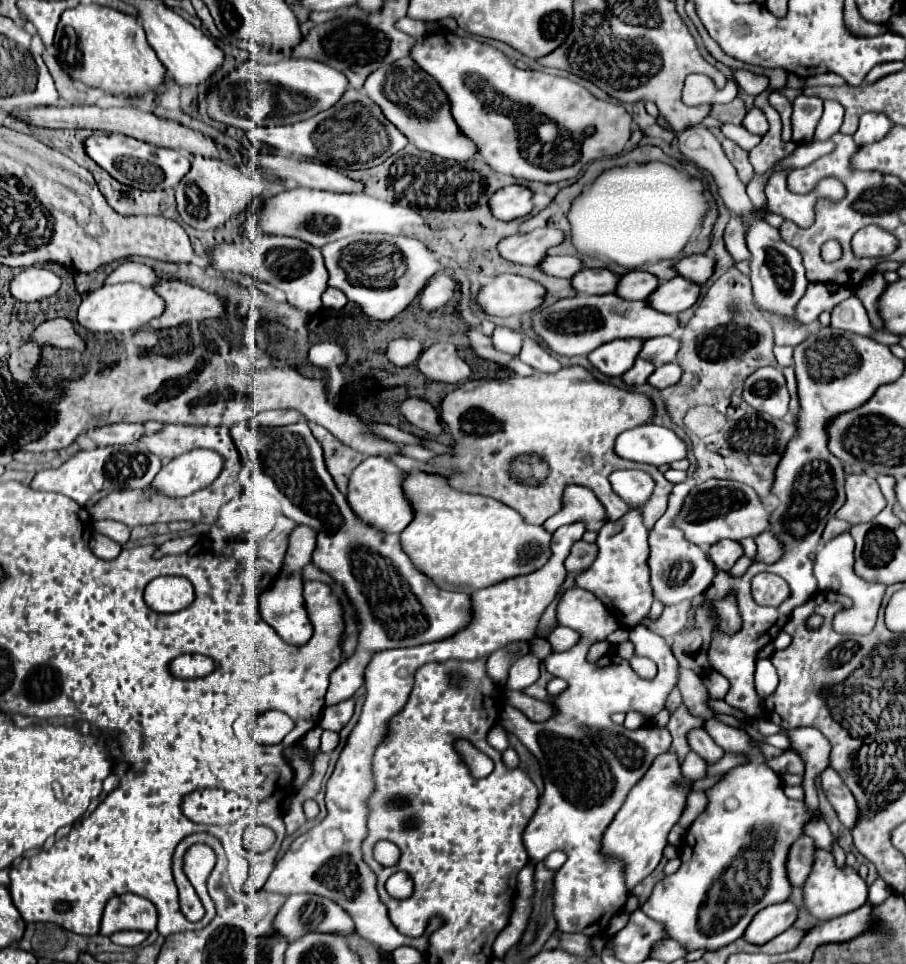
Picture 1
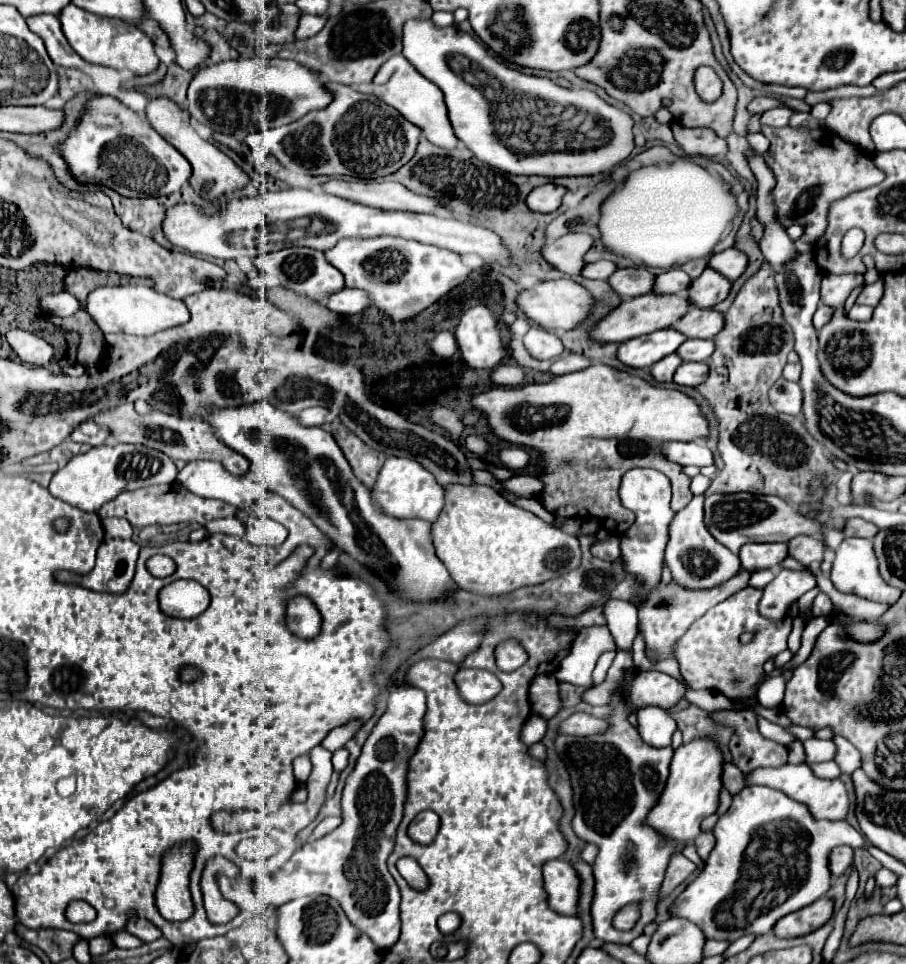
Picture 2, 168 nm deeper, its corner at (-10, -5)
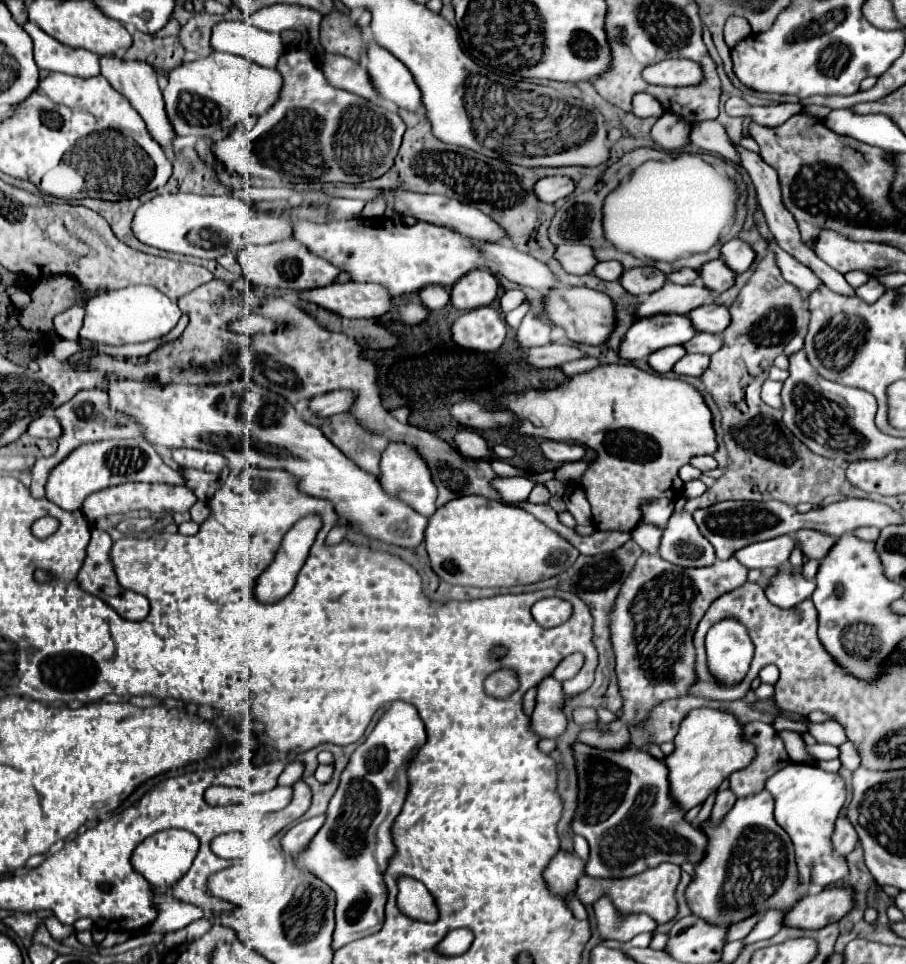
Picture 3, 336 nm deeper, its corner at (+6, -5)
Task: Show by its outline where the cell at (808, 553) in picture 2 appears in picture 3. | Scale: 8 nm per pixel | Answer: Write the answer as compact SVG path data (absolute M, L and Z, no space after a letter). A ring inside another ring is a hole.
M800 529L794 533L794 539L798 543L802 543L804 547L804 555L806 557L814 557L814 559L824 559L828 555L828 551L832 549L832 545L836 543L836 537L828 535L828 533L820 533L820 531L812 531L812 529Z

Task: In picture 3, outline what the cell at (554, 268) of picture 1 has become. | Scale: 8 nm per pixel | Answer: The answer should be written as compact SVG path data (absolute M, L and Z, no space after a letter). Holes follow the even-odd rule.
M602 261L594 267L594 273L604 281L618 281L624 273L624 267L620 261Z

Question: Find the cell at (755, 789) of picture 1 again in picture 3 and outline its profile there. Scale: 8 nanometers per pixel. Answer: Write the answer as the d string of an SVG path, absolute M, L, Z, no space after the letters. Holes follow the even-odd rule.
M768 791L742 797L736 801L732 811L724 817L724 821L716 827L710 823L702 823L708 833L708 849L706 857L696 865L696 875L686 889L686 901L690 901L690 909L694 915L718 923L730 925L738 923L750 915L764 915L768 909L790 909L802 895L808 893L808 885L798 881L796 861L794 861L794 845L784 833L784 829L774 821L774 799Z

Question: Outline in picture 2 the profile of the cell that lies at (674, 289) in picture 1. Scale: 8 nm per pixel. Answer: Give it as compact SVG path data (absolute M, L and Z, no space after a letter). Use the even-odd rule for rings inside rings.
M706 267L704 273L692 281L692 289L688 289L688 301L700 309L708 309L724 301L730 293L730 287L732 283L726 277Z

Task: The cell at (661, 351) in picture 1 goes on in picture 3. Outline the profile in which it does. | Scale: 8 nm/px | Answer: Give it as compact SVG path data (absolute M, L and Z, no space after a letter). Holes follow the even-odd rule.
M698 333L696 337L692 337L692 341L684 343L688 353L704 353L704 355L712 355L720 349L722 345L722 337L714 335L714 333Z

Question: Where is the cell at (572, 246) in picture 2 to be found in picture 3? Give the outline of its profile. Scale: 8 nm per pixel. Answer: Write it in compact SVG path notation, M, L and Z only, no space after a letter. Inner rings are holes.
M558 245L556 259L562 263L562 267L568 273L574 273L574 275L592 273L594 265L598 263L592 247L588 245Z

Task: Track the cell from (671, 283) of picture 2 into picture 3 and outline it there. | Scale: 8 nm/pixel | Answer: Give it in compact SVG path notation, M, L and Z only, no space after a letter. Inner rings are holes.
M684 267L684 269L674 271L674 273L668 275L668 281L670 281L670 283L678 283L678 285L692 285L692 283L696 283L698 279L700 279L698 271L696 271L696 269L690 269L690 267Z

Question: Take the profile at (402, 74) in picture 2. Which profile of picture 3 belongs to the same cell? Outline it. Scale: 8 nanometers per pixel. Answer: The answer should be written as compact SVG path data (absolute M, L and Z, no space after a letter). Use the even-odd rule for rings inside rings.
M376 43L368 45L366 69L382 99L388 99L408 111L420 109L420 89L412 73L390 51Z

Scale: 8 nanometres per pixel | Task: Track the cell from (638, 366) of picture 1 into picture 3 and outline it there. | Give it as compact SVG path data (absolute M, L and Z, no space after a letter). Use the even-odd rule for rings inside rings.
M670 345L670 347L658 349L656 353L652 353L648 357L648 363L656 373L668 373L672 371L674 363L680 361L684 355L686 355L686 349L682 345Z

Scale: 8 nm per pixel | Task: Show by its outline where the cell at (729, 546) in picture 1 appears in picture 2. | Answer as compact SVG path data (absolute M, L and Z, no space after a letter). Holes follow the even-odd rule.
M748 543L740 547L740 563L742 569L758 571L758 569L768 569L778 565L786 557L786 545L784 543Z

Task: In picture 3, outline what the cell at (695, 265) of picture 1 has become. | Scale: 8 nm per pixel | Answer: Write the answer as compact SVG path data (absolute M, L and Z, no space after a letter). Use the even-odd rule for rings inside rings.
M732 239L728 243L722 245L722 259L730 265L730 269L734 269L736 273L744 273L756 259L754 249L740 239Z

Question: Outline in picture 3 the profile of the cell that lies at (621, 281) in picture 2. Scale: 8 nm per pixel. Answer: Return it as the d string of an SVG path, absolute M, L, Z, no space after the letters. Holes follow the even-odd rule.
M638 267L638 269L628 269L624 271L624 275L620 277L620 283L622 287L638 297L638 299L644 299L648 297L650 293L654 293L656 289L662 289L662 285L666 283L666 273L658 271L656 267Z

